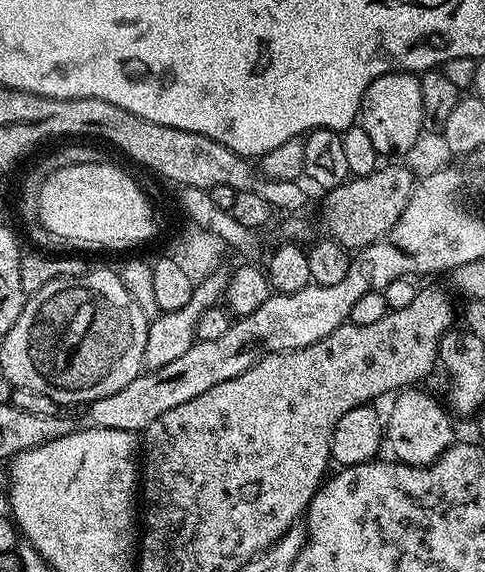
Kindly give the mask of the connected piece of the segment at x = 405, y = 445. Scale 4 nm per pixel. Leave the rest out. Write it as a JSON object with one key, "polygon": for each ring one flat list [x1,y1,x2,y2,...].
{"polygon":[[407,388,393,399,390,415,387,413,384,418,384,442,388,450,390,446,394,453,391,455,397,461,409,466,431,466,449,446,454,445,456,435,447,407,443,403,442,407,432,395,418,389,422,388]]}

